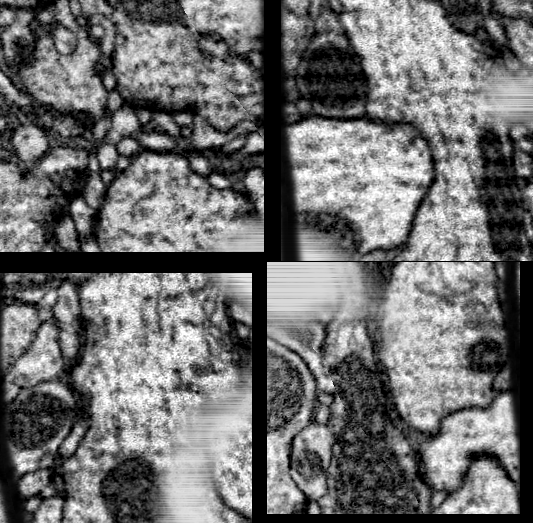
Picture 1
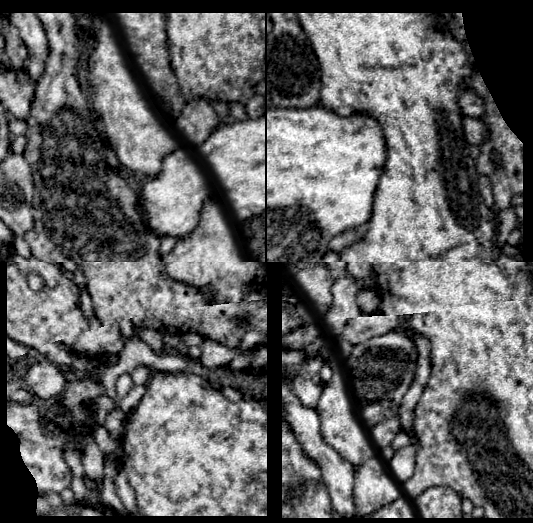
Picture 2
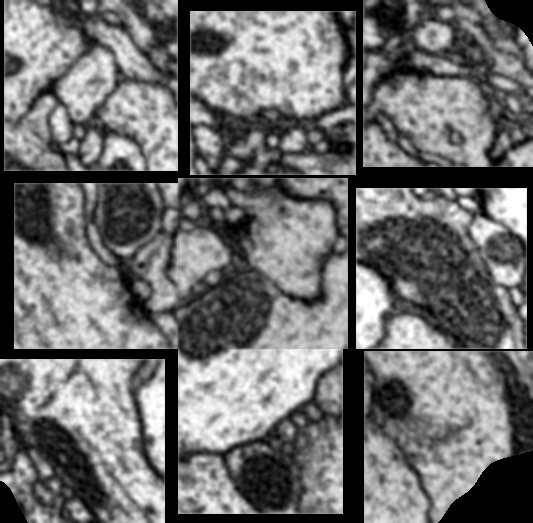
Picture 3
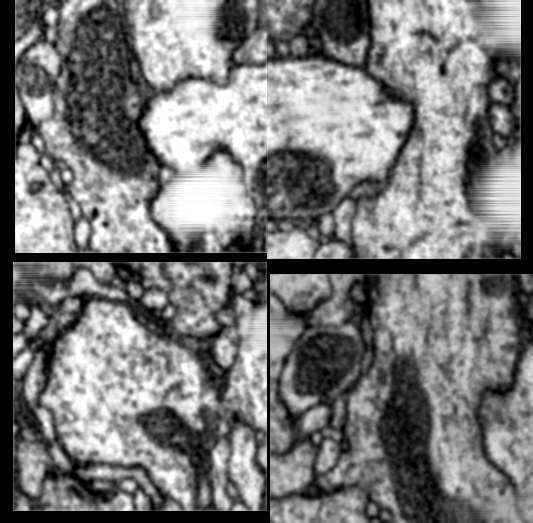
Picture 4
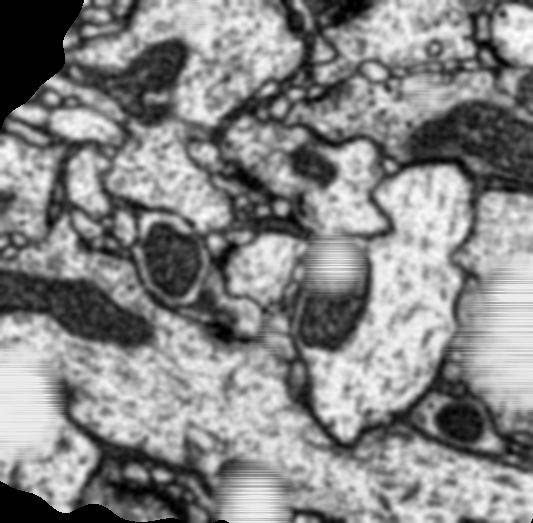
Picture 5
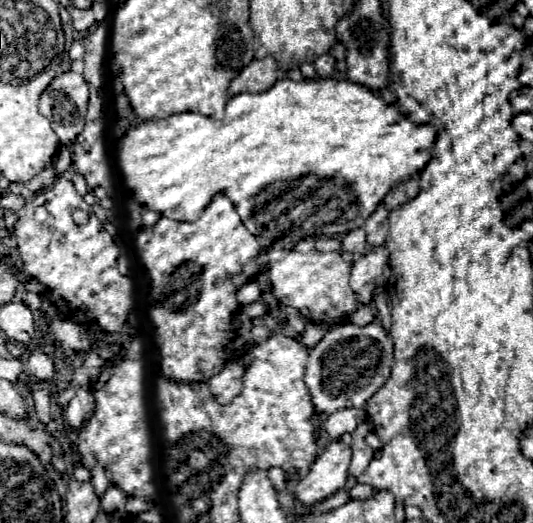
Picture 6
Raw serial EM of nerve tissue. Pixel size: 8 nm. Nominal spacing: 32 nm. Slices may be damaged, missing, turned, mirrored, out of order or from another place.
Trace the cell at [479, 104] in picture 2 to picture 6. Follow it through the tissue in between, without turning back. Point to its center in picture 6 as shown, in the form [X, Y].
[525, 99]

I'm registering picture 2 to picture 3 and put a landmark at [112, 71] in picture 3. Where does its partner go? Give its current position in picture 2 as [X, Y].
[363, 477]

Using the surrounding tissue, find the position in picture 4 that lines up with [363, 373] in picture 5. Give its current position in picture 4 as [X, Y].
[337, 126]

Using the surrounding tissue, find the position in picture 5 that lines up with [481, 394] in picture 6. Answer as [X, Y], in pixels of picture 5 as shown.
[87, 366]

